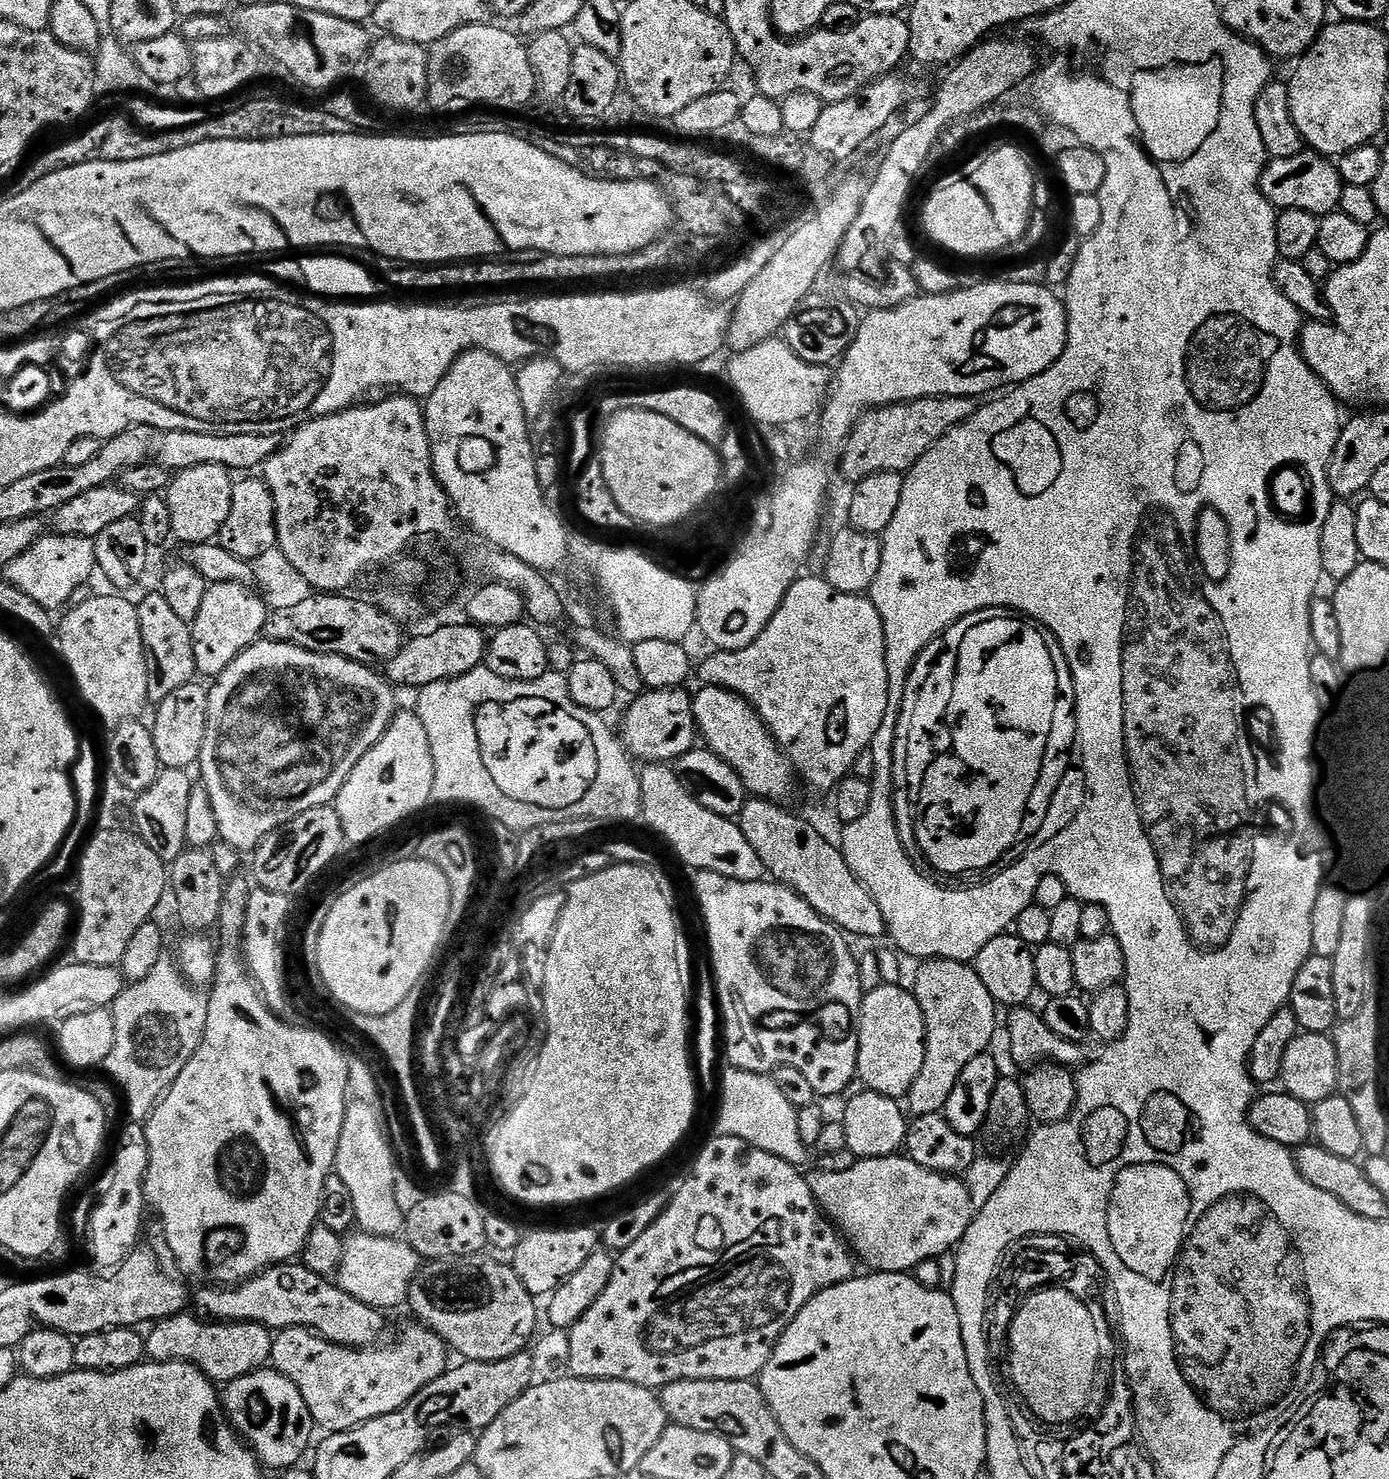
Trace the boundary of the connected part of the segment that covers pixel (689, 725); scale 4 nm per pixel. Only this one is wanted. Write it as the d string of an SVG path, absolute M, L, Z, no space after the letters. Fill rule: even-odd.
M654 688L645 690L631 701L624 712L624 725L618 728L618 735L628 755L637 761L645 760L648 766L664 766L675 762L698 744L698 729L692 705L693 693L678 688Z

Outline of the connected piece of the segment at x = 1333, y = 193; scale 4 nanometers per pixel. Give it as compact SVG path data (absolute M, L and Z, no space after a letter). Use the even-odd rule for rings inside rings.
M1311 150L1294 154L1294 158L1269 159L1260 176L1262 194L1271 202L1273 208L1306 210L1318 217L1339 209L1344 186L1339 167L1329 157Z

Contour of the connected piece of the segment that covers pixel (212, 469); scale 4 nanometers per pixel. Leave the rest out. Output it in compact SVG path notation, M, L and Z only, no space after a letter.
M194 466L185 472L175 473L166 489L170 519L174 521L173 537L177 541L180 539L184 546L215 541L226 518L230 518L233 483L233 473L222 466Z

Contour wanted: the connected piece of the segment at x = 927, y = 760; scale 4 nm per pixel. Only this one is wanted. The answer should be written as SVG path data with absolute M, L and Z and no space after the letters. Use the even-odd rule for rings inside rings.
M987 608L986 610L978 610L974 614L970 614L966 618L960 620L954 626L950 626L945 630L939 638L935 640L930 646L926 646L924 653L917 658L916 663L912 665L912 673L908 679L908 685L904 691L904 701L900 707L900 717L898 718L898 726L896 727L896 745L894 746L894 754L892 755L893 769L898 773L898 779L894 784L894 807L896 809L896 829L900 835L900 841L904 847L905 852L911 854L914 857L914 865L917 871L923 873L928 879L939 881L946 874L957 874L960 876L967 876L971 873L977 872L980 869L984 869L988 874L994 870L994 866L998 866L998 862L1002 862L1009 855L1007 853L1011 848L1019 849L1021 845L1027 843L1032 839L1034 834L1038 834L1038 830L1042 826L1042 822L1046 818L1049 806L1053 804L1056 796L1056 790L1062 778L1068 773L1070 767L1070 753L1074 746L1056 746L1056 740L1066 740L1075 745L1076 738L1076 695L1074 694L1074 682L1072 681L1072 671L1068 665L1068 659L1064 656L1058 658L1056 656L1056 647L1060 643L1054 638L1054 634L1048 628L1045 628L1039 620L1032 620L1023 612L1015 612L1012 608ZM1047 760L1052 762L1052 772L1047 772L1048 764Z

